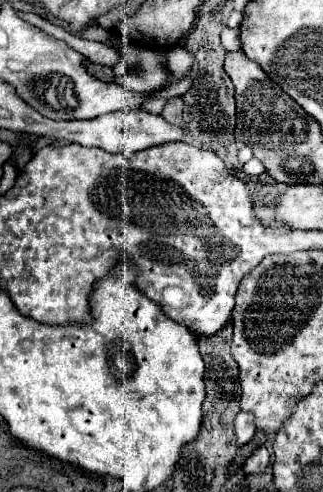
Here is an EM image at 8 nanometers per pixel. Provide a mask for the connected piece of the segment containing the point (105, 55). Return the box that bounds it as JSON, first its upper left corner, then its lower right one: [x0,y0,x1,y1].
[45,24,121,68]

